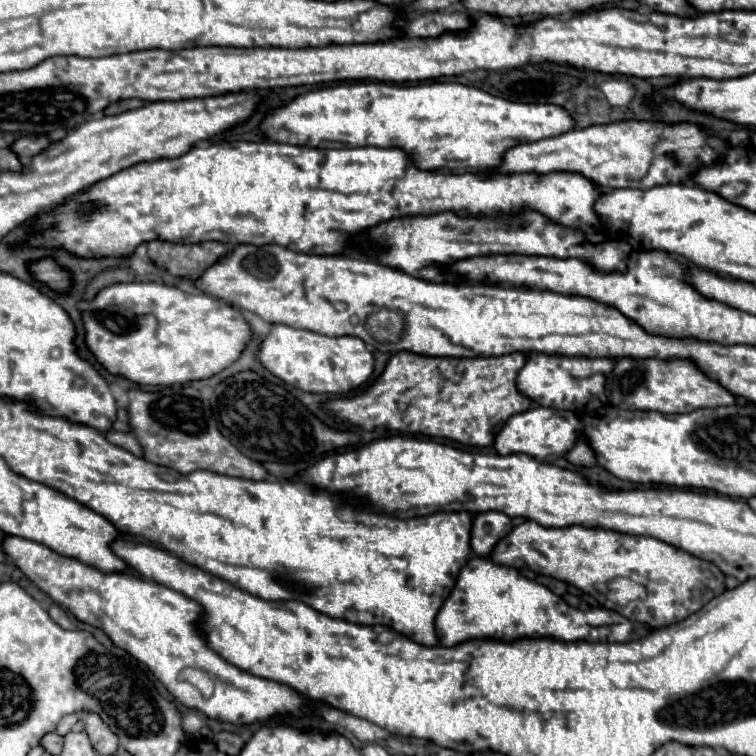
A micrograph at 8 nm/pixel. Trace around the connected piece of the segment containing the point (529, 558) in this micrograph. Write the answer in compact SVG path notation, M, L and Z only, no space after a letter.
M524 521L496 545L492 561L516 569L526 565L536 573L566 581L594 597L604 591L606 581L618 575L628 577L636 583L642 583L648 591L646 599L638 599L636 607L628 607L628 619L648 623L652 629L686 619L694 611L700 611L710 599L726 591L726 575L714 567L714 563L706 563L704 559L698 559L678 547L670 547L654 537L634 537L580 525L548 529L534 521Z

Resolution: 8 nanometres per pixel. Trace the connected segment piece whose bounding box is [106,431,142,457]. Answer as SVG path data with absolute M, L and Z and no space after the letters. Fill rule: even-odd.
M108 431L106 433L106 439L126 451L130 451L132 455L136 457L142 457L142 447L138 443L138 439L132 435L132 433L120 433L120 431Z

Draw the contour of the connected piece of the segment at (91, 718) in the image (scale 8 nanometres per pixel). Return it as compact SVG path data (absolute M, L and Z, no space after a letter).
M88 713L84 723L86 723L86 733L92 745L100 755L114 755L118 751L118 735L114 735L110 727L106 727L100 715Z

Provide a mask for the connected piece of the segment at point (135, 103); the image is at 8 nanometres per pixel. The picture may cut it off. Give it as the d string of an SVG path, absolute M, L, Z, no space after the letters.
M122 99L122 101L112 103L104 113L106 115L118 115L118 113L124 113L124 111L130 111L130 109L140 109L142 105L144 105L142 99Z

